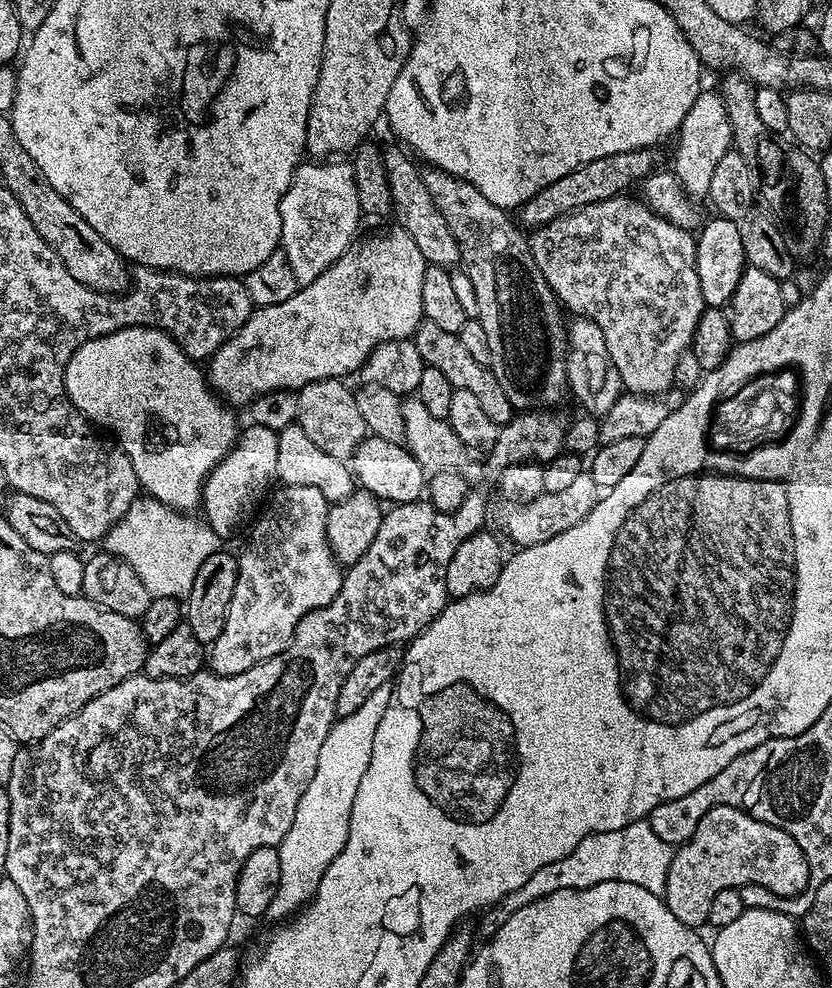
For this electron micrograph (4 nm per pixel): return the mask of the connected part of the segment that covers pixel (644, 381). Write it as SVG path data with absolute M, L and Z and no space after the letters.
M621 194L606 201L598 201L586 205L585 208L577 208L575 212L568 212L564 216L556 217L550 223L535 229L528 236L528 245L534 254L534 262L538 270L546 278L546 282L554 286L556 299L565 309L568 308L577 317L594 322L598 330L602 330L602 338L606 338L606 350L618 366L618 374L622 374L622 382L629 393L655 398L661 392L673 387L674 366L678 366L678 358L682 358L685 352L692 347L694 330L698 330L698 318L702 318L705 310L705 302L702 296L702 286L698 282L696 273L696 236L689 229L680 228L677 224L671 224L666 216L659 216L653 212L643 199L632 197L632 194Z

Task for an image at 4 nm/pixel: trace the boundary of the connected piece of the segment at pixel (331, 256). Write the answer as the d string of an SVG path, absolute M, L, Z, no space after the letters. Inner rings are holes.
M301 162L282 198L280 213L280 247L286 258L290 258L290 270L294 270L297 285L314 282L322 270L330 267L351 246L361 231L362 213L358 206L356 173L352 171L351 163Z

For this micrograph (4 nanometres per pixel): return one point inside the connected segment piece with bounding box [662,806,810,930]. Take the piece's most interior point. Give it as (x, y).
(729, 849)

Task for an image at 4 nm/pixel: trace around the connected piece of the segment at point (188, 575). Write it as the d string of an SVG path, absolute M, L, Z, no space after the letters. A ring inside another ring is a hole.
M137 498L126 510L126 514L104 535L102 541L103 551L122 558L134 569L134 574L142 578L142 586L146 586L148 593L153 596L187 597L190 586L194 586L194 574L198 574L198 566L210 558L210 554L221 551L222 540L216 535L215 530L208 527L203 519L195 515L178 512L162 502L151 498Z

